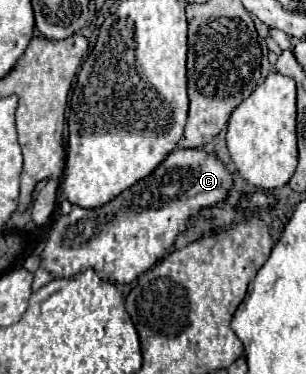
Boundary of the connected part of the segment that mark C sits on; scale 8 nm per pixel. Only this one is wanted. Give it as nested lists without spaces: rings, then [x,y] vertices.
[[[177,148],[147,178],[127,188],[111,202],[93,210],[73,206],[71,214],[61,214],[41,254],[41,268],[49,270],[55,278],[69,278],[77,272],[93,268],[101,280],[109,284],[131,284],[137,276],[151,270],[167,254],[179,234],[191,228],[193,216],[197,216],[203,208],[221,204],[227,198],[231,186],[233,176],[215,152],[207,152],[203,148]]]

